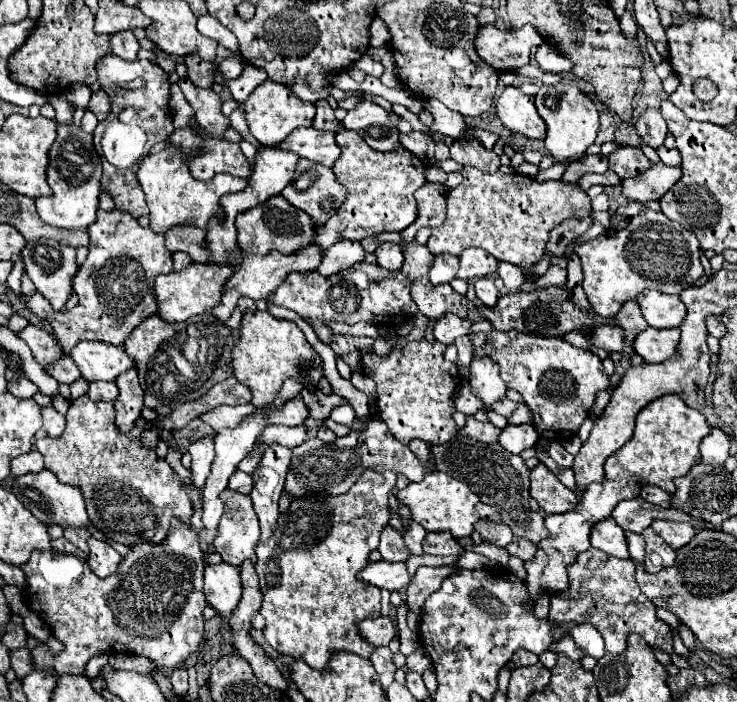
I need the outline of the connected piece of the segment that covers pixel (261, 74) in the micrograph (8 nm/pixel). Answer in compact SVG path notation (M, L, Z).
M252 65L244 67L241 75L235 80L227 80L217 71L215 83L228 87L233 98L238 102L246 102L250 93L268 78L266 72Z

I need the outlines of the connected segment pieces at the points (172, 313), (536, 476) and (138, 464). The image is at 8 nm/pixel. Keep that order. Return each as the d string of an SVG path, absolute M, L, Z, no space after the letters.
M192 263L180 273L172 271L168 275L158 275L154 281L156 291L156 303L158 303L158 317L166 323L180 323L186 321L192 315L200 315L208 311L216 301L220 301L220 293L224 287L224 281L234 273L232 267L220 267L220 265L200 265Z
M538 465L530 471L530 495L538 501L546 515L568 513L576 507L578 497L568 489L546 465Z
M82 395L70 403L66 431L60 437L36 441L36 449L44 457L44 467L60 481L80 487L92 525L116 543L160 543L170 529L172 517L184 521L192 517L192 501L182 487L182 479L166 459L158 459L156 449L140 443L140 435L150 427L152 423L140 417L130 433L120 433L114 419L114 405Z

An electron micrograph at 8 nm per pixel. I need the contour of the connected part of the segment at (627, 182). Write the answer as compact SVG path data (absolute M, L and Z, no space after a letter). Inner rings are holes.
M654 163L648 171L644 171L638 177L624 179L622 181L622 193L628 201L648 203L658 201L682 175L682 167L670 167L660 163Z

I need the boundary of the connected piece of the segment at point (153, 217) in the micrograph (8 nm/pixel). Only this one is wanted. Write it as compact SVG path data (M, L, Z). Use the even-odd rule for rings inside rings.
M190 127L174 129L166 139L166 143L168 147L164 151L144 157L138 167L138 181L146 193L146 201L150 207L150 227L156 229L156 233L166 233L172 225L178 223L206 229L210 217L220 213L218 199L226 193L236 193L244 189L244 185L248 185L248 179L230 173L218 173L210 181L194 179L188 169L188 161L204 153L204 145L202 137Z

